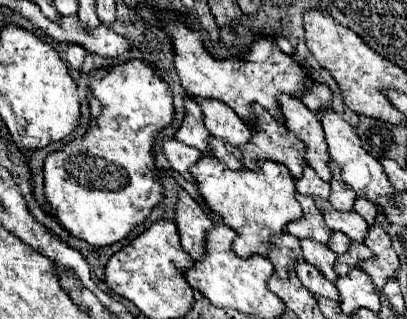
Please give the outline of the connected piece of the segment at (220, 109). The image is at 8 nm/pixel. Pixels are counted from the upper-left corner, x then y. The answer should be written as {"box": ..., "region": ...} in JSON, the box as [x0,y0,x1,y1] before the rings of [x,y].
{"box":[194,98,252,146],"region":[[[200,98],[194,100],[198,102],[204,116],[204,126],[212,136],[220,136],[222,140],[228,140],[228,144],[232,146],[248,142],[248,136],[252,132],[248,132],[248,124],[244,124],[236,116],[236,112],[232,112],[232,108],[228,108],[218,100],[200,100]]]}

